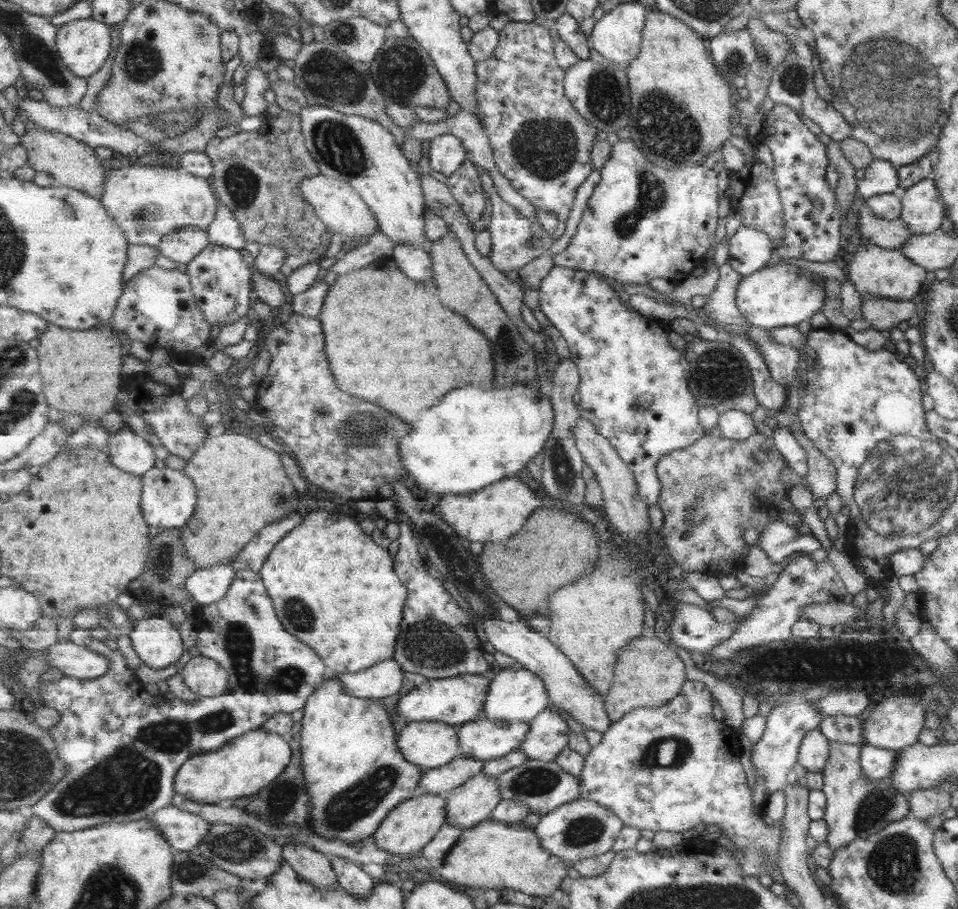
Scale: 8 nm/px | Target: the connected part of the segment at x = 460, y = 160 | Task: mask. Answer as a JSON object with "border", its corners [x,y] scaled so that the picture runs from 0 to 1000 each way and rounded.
{"border":[[[473,147],[456,150],[449,156],[447,167],[452,186],[467,196],[489,176],[489,165],[484,156]]]}

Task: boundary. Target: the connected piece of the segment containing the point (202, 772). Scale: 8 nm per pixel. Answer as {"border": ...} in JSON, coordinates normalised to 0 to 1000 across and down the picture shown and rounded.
{"border":[[[276,801],[266,802],[257,805],[255,809],[243,813],[235,818],[227,826],[218,826],[214,829],[200,832],[195,838],[191,839],[188,848],[184,854],[184,872],[191,873],[195,879],[212,884],[229,884],[231,880],[241,880],[254,878],[254,876],[262,876],[266,871],[270,871],[272,867],[280,866],[291,851],[297,849],[297,845],[304,840],[306,836],[306,823],[302,821],[300,812],[281,805]]]}

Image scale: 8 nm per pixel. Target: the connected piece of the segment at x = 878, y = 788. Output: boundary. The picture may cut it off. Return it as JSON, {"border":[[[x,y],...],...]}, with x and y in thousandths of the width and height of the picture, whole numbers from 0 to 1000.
{"border":[[[865,816],[864,835],[856,850],[856,870],[862,878],[858,901],[864,913],[860,925],[870,936],[890,923],[918,915],[925,906],[945,899],[948,893],[947,875],[929,867],[928,853],[924,857],[908,858],[900,851],[896,839],[897,826],[898,820]]]}

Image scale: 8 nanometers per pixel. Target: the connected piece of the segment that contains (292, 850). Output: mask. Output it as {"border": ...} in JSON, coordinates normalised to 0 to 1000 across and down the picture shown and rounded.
{"border":[[[300,927],[295,932],[297,948],[327,975],[349,978],[354,974],[344,942],[319,928]]]}

